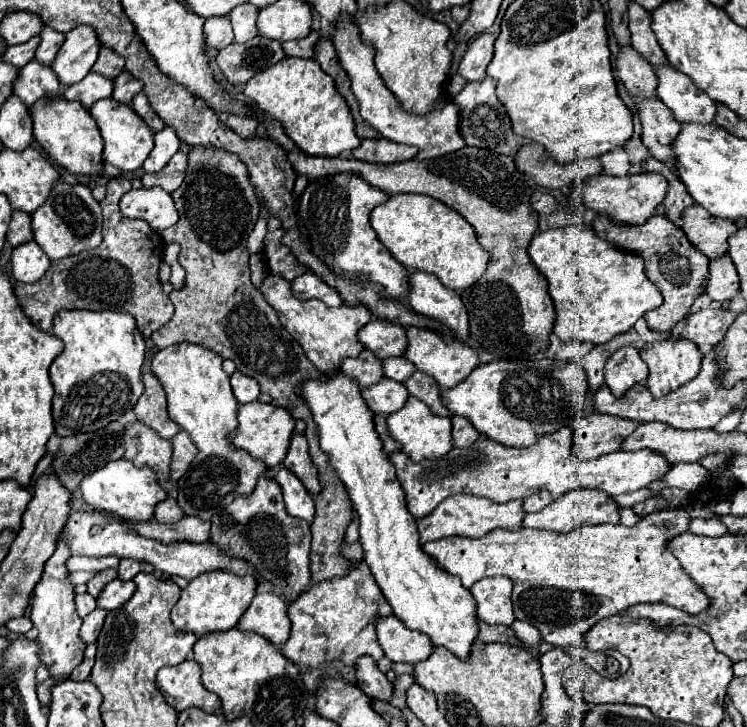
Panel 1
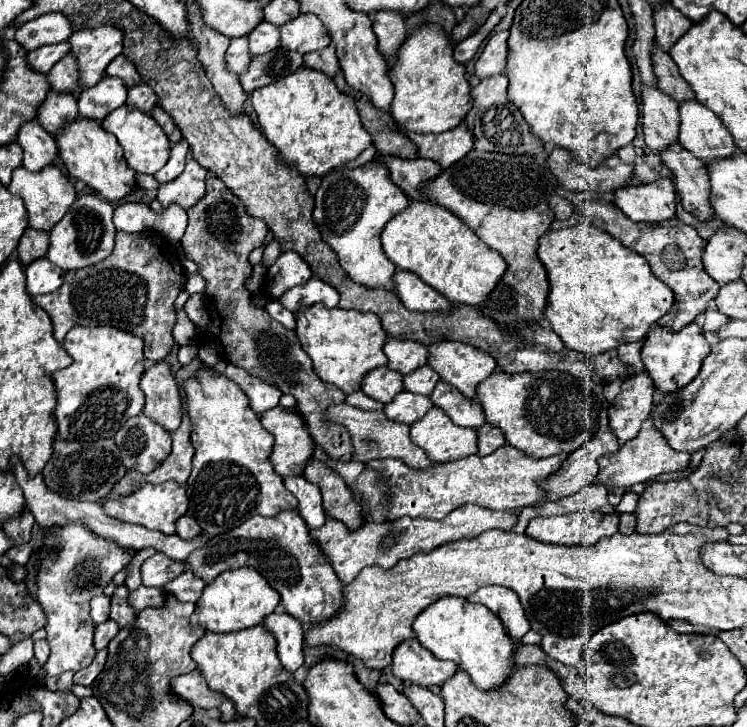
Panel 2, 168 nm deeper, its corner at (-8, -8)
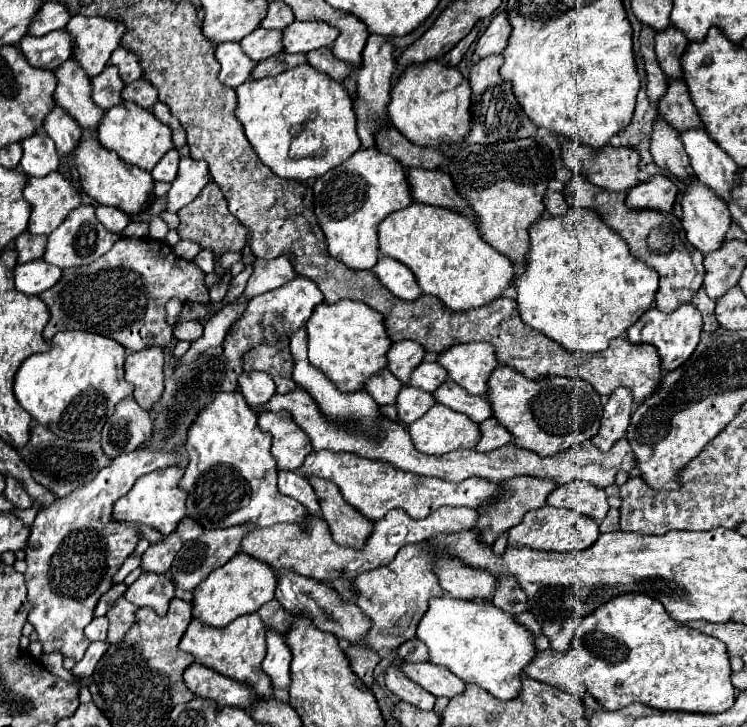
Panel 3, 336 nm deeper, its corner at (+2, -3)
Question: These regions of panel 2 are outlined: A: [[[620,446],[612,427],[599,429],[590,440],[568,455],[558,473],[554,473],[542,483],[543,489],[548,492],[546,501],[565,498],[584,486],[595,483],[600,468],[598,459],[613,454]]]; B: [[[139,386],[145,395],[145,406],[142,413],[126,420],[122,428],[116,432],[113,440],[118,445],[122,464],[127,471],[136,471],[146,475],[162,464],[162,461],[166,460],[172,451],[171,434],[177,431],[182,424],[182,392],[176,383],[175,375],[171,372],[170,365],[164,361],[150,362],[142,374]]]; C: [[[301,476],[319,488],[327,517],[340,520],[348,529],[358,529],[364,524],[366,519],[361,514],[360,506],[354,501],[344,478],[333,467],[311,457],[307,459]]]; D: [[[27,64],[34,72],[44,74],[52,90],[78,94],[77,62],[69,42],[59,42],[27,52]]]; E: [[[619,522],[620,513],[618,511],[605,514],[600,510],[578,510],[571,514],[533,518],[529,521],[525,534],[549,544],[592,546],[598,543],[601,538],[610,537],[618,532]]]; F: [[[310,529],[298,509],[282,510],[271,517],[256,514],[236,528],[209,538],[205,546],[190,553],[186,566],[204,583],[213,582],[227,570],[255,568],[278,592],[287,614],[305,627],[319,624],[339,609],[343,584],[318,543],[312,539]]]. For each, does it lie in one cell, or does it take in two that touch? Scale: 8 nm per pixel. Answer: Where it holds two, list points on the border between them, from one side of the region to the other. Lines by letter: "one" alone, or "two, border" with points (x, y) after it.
A: one
B: two, border (142, 413), (158, 423), (170, 434)
C: one
D: two, border (70, 53), (67, 52), (44, 74)
E: one
F: one

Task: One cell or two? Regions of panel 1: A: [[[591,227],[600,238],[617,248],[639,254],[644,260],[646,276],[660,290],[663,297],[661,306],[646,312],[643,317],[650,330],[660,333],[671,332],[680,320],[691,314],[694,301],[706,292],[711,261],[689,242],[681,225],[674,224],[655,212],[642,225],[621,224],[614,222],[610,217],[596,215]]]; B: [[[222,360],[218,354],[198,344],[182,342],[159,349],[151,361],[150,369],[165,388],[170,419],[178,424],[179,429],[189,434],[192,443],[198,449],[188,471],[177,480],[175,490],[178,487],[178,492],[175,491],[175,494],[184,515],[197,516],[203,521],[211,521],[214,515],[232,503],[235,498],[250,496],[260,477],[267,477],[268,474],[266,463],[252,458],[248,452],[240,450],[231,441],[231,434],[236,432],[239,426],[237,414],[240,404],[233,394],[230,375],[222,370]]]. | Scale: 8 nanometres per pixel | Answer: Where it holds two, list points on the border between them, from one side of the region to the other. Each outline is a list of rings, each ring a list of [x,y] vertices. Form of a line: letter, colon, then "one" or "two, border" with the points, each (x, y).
A: one
B: one

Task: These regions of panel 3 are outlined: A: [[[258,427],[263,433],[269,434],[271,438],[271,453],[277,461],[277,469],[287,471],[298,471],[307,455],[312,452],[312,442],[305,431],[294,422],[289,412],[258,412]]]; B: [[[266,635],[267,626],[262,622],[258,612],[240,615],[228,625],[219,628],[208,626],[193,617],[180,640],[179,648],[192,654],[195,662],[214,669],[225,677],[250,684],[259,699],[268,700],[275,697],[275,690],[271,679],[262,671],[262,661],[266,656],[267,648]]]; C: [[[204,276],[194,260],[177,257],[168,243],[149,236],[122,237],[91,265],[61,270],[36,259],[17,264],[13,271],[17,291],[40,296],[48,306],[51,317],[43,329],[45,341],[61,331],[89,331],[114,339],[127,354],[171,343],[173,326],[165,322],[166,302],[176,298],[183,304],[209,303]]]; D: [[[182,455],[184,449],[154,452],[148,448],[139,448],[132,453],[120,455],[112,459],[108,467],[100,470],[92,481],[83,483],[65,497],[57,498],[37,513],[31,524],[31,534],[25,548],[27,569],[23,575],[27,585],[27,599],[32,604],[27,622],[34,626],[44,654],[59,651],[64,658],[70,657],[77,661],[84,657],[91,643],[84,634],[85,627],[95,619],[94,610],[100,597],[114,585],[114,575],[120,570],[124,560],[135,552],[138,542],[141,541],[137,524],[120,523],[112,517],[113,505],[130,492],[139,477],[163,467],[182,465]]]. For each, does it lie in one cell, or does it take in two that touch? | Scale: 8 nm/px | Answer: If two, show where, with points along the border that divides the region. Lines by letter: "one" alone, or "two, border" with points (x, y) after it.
A: one
B: one
C: two, border (63, 270), (61, 277), (49, 289), (44, 290), (39, 295)
D: one

